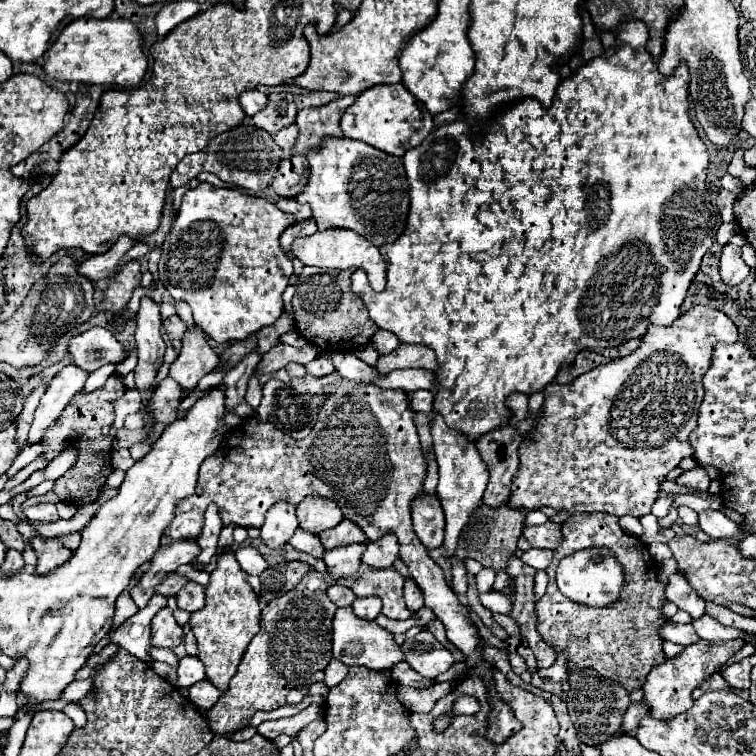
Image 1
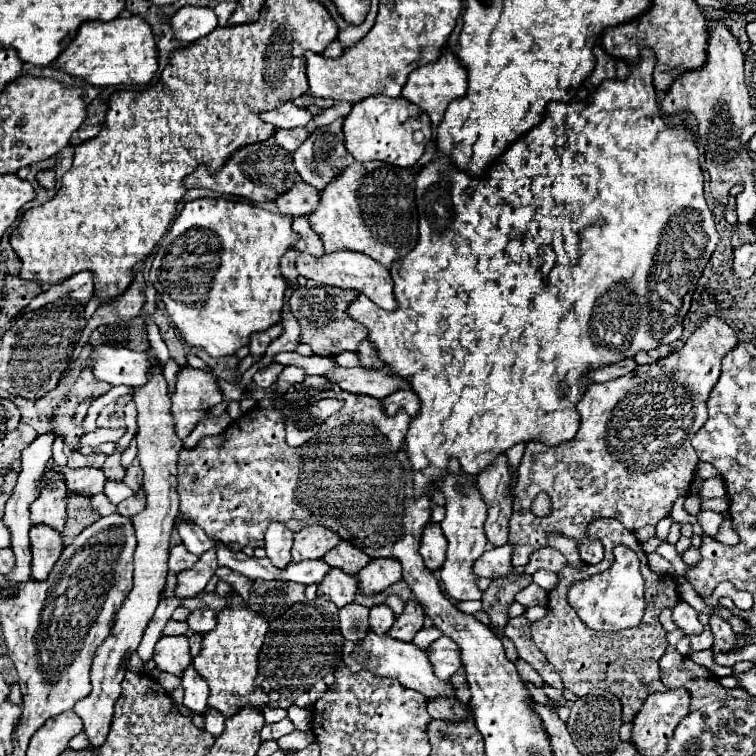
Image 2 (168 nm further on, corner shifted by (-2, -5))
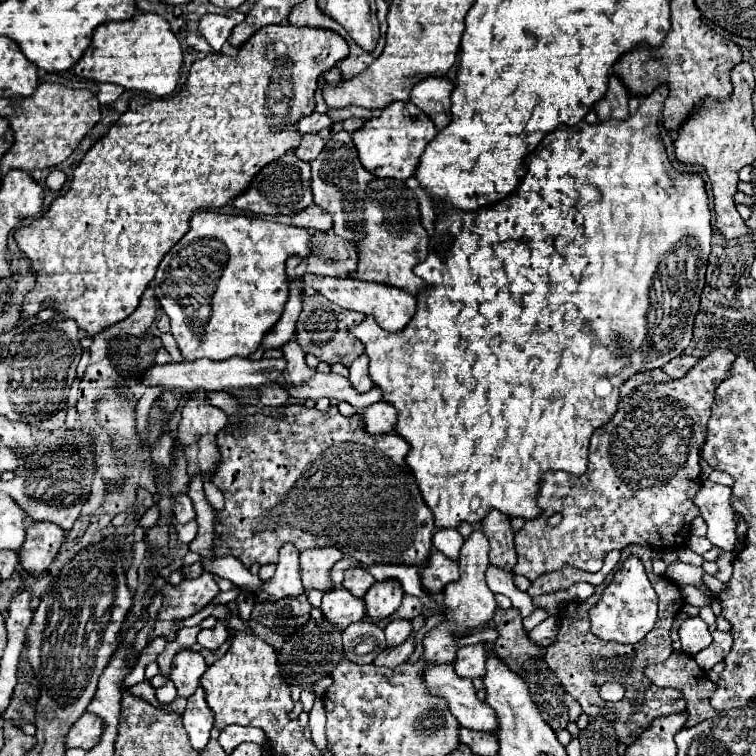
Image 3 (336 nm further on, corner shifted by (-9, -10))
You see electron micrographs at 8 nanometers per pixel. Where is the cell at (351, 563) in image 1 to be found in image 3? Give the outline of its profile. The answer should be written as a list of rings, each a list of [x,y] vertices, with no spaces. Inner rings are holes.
[[[337,588],[337,590],[331,590],[329,594],[323,594],[321,610],[323,610],[325,620],[341,632],[349,624],[365,618],[365,602],[359,598],[353,598],[343,588]]]

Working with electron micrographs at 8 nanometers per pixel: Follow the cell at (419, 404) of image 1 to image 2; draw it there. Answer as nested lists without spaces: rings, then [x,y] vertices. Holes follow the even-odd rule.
[[[412,389],[398,391],[384,399],[384,409],[388,415],[394,415],[398,409],[404,409],[410,417],[416,417],[420,413],[420,397],[414,395]]]

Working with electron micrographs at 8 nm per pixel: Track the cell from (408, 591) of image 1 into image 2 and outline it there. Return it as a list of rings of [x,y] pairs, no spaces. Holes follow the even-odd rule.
[[[410,599],[404,607],[404,613],[396,619],[396,623],[388,631],[388,635],[396,637],[400,641],[412,641],[416,631],[422,629],[422,623],[424,623],[424,609],[418,601]]]

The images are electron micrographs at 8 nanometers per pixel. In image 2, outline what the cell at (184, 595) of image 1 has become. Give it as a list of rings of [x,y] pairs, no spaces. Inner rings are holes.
[[[196,609],[190,613],[190,617],[186,619],[186,623],[190,625],[190,629],[194,633],[206,633],[210,629],[214,629],[216,625],[216,613],[212,609]]]

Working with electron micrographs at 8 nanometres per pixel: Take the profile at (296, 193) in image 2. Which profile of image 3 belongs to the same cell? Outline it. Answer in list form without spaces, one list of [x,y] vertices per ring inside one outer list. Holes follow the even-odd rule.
[[[315,204],[309,210],[295,214],[291,218],[291,224],[299,228],[307,228],[307,230],[319,230],[319,232],[329,232],[333,228],[333,220],[329,218],[329,214],[325,214],[325,210],[321,210]]]

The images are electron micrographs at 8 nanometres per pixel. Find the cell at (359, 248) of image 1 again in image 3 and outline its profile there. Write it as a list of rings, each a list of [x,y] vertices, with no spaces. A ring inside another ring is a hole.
[[[309,274],[303,278],[307,286],[311,286],[315,292],[319,292],[321,296],[325,296],[329,302],[345,308],[345,310],[355,310],[361,312],[365,316],[373,316],[375,322],[387,330],[387,332],[399,332],[403,330],[409,320],[413,318],[415,310],[417,310],[417,300],[411,294],[405,294],[405,290],[397,290],[391,286],[381,286],[375,282],[361,282],[355,278],[317,278],[315,274]]]

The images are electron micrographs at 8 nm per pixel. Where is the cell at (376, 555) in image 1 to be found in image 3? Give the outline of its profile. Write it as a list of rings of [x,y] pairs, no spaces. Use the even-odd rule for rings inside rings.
[[[375,582],[363,596],[367,606],[367,618],[379,622],[391,616],[401,606],[401,598],[401,586],[397,586],[395,582]]]

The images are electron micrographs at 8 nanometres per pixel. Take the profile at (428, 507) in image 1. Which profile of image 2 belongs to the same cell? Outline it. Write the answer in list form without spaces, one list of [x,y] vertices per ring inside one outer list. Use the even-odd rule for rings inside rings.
[[[430,521],[422,529],[422,543],[420,543],[420,555],[430,571],[442,567],[442,563],[446,559],[446,547],[448,547],[448,543],[446,543],[446,537],[444,537],[440,525]]]

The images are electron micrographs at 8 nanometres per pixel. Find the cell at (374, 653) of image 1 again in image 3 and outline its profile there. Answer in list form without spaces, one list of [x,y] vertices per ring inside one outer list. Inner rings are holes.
[[[429,666],[429,670],[425,670],[425,684],[431,694],[449,702],[453,716],[463,728],[489,734],[497,732],[495,710],[475,696],[473,682],[457,676],[453,666]]]

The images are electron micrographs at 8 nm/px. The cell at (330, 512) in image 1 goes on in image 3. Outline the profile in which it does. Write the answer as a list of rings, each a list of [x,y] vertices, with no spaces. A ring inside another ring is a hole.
[[[315,548],[301,552],[301,580],[305,590],[329,592],[335,590],[331,580],[331,568],[343,554],[337,548]]]

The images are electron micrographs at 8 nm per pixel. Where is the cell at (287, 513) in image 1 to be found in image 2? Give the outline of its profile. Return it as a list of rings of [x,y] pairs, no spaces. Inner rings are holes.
[[[272,523],[266,531],[266,543],[264,543],[266,555],[280,569],[284,569],[290,563],[292,535],[294,533],[284,523]]]

